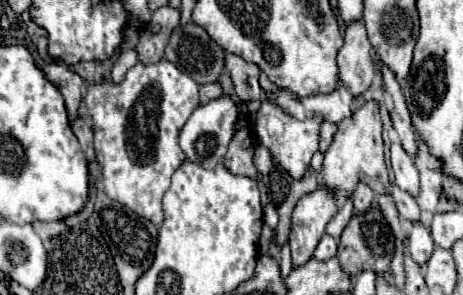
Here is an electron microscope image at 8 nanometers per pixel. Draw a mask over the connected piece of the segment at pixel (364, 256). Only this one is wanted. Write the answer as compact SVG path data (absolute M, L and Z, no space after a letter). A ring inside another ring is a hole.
M373 204L371 210L367 210L365 214L355 214L351 218L351 222L347 224L347 228L341 234L341 242L339 242L339 252L337 252L337 260L341 264L341 268L345 272L349 272L349 276L357 276L363 270L373 270L373 272L389 272L389 262L393 258L393 234L389 230L389 226L385 224L379 206ZM375 222L375 234L369 232L369 228ZM369 224L369 226L363 226Z

